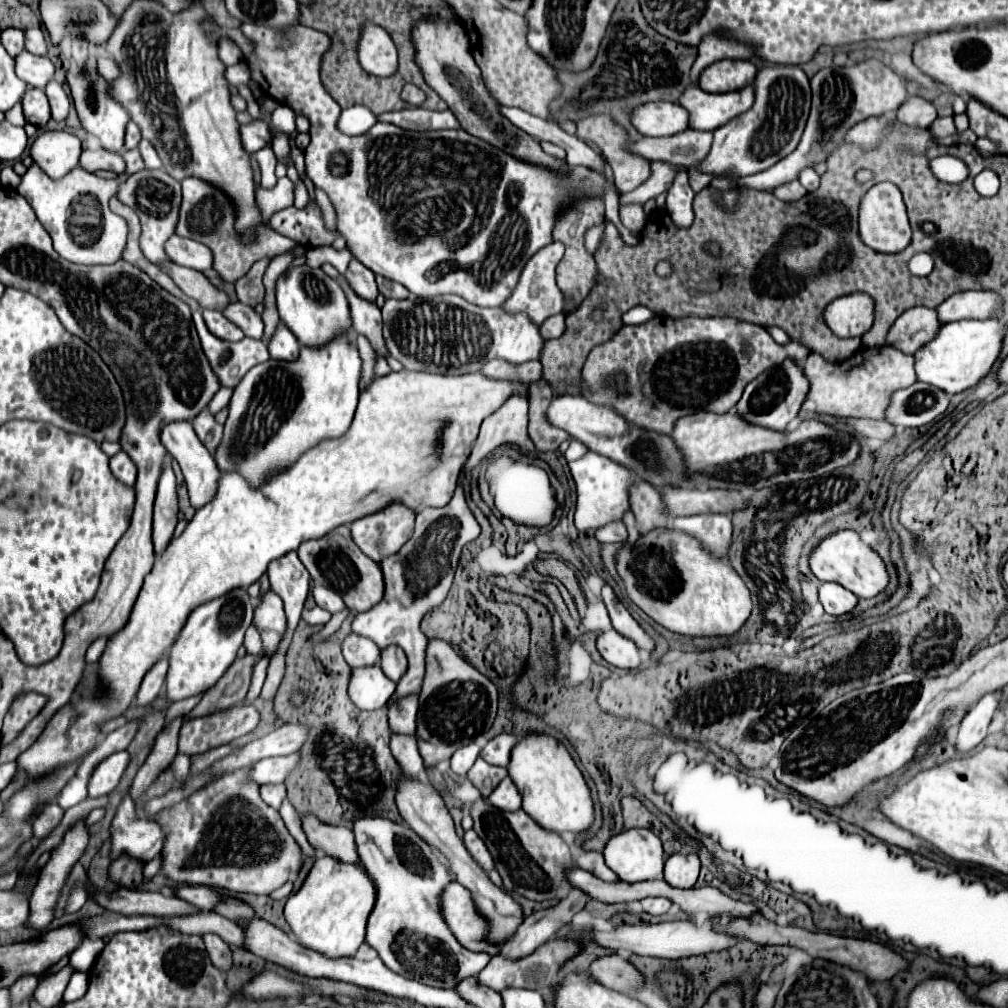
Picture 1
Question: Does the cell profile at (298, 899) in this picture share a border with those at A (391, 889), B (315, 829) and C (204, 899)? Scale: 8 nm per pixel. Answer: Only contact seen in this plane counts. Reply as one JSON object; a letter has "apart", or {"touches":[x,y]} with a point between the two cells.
{"A":{"touches":[374,901]},"B":{"touches":[340,860]},"C":"apart"}

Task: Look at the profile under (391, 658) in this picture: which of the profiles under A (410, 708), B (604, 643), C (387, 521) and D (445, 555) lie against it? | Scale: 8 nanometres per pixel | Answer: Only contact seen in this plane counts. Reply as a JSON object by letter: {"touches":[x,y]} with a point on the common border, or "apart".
{"A":"apart","B":"apart","C":"apart","D":{"touches":[405,657]}}

